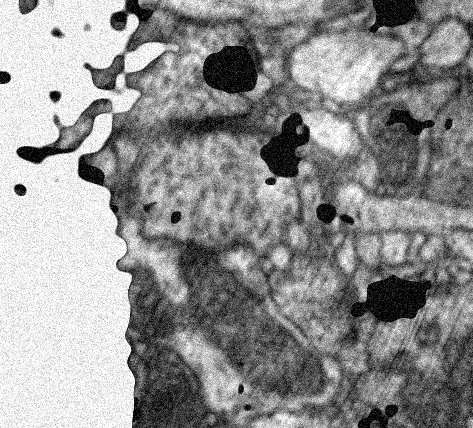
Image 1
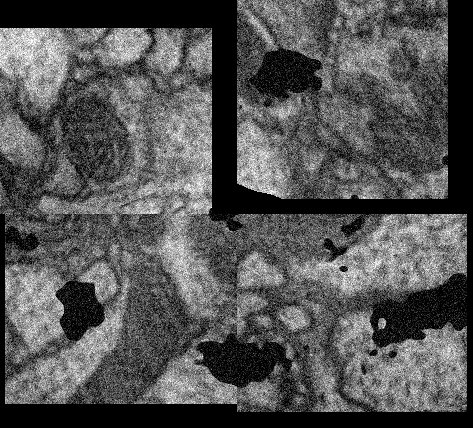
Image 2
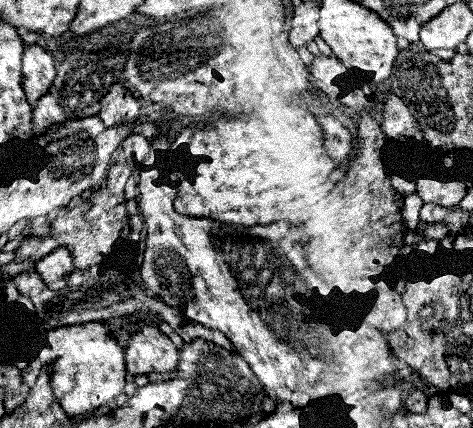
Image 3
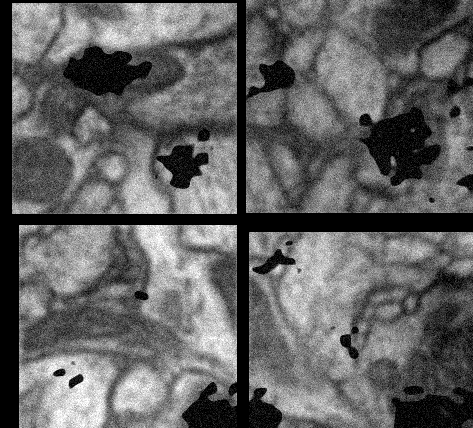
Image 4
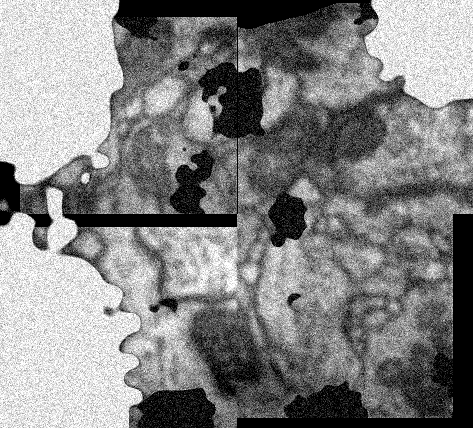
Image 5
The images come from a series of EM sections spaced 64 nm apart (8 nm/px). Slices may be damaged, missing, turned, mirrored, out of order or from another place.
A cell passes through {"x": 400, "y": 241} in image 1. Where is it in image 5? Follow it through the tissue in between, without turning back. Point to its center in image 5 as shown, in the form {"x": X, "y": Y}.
{"x": 359, "y": 258}

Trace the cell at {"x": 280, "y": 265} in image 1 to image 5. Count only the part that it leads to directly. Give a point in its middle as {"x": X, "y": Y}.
{"x": 250, "y": 271}

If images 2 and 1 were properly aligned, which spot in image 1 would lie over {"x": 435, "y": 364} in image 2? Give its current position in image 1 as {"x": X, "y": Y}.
{"x": 250, "y": 171}

